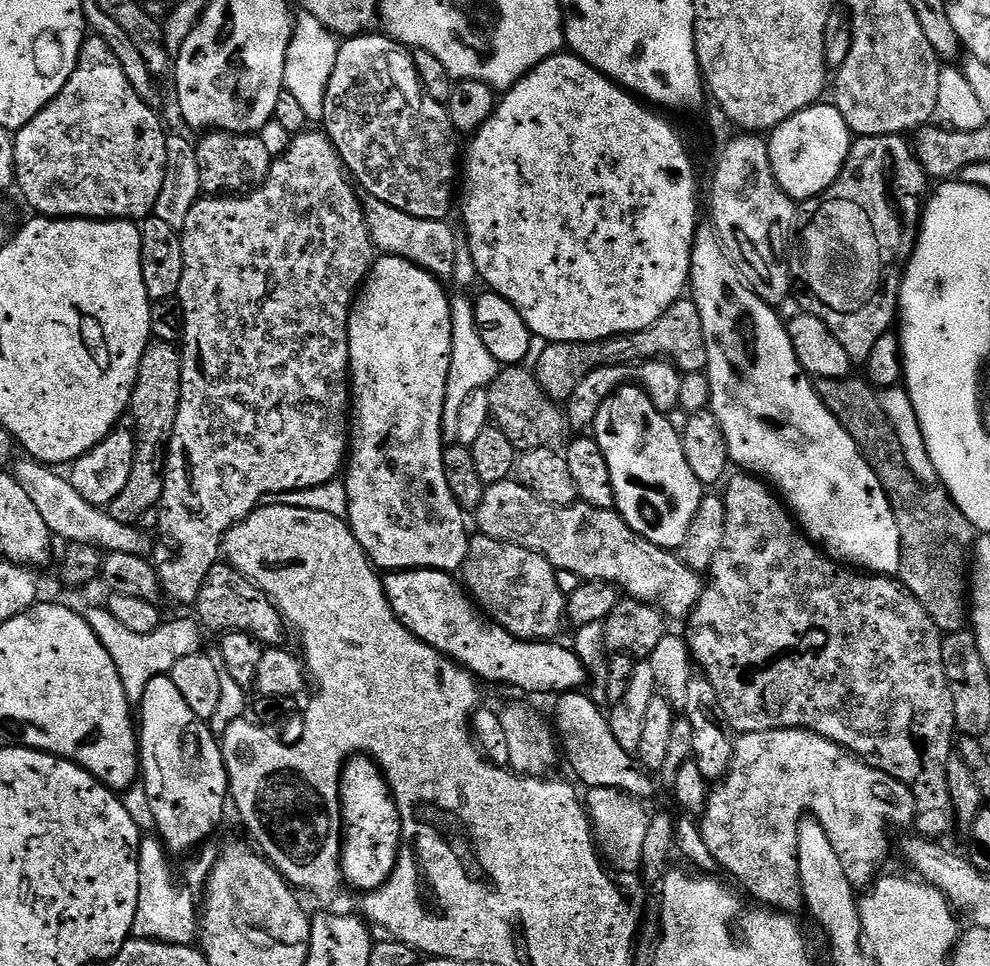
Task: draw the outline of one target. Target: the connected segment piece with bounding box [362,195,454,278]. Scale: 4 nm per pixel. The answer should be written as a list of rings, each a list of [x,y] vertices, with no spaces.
[[[370,195],[363,197],[362,207],[364,209],[364,215],[368,218],[370,238],[381,253],[390,256],[402,256],[410,262],[414,262],[420,268],[428,269],[428,271],[437,278],[452,277],[454,274],[454,227],[448,220],[414,218],[394,206],[383,204],[381,200]]]

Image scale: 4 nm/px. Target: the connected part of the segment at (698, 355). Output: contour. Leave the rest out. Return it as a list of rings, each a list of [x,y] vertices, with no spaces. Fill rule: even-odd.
[[[690,298],[675,300],[646,330],[627,332],[624,336],[611,336],[605,340],[594,342],[558,342],[545,343],[540,357],[536,360],[534,371],[536,380],[548,397],[557,402],[566,402],[574,394],[578,382],[590,374],[590,370],[598,370],[606,366],[635,366],[645,360],[667,358],[680,369],[681,373],[699,372],[702,368],[702,337],[700,335],[700,315],[698,306]]]

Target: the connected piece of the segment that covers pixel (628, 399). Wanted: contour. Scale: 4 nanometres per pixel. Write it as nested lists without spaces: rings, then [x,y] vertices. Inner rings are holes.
[[[628,387],[617,388],[610,398],[606,398],[606,402],[602,402],[594,425],[594,438],[598,446],[602,446],[602,454],[606,454],[606,466],[610,466],[610,478],[614,482],[615,511],[620,513],[638,535],[654,542],[654,546],[678,550],[686,538],[686,530],[690,530],[690,522],[694,522],[694,514],[700,505],[702,486],[698,478],[694,478],[690,462],[686,462],[680,432],[672,425],[671,419],[656,409],[643,388]]]

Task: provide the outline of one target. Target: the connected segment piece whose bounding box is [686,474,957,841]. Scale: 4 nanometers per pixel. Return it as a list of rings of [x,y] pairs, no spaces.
[[[732,474],[727,477],[728,489],[723,489],[722,492],[726,506],[726,532],[722,534],[722,546],[714,554],[714,562],[707,570],[706,583],[698,602],[686,620],[686,641],[691,658],[699,667],[700,664],[704,667],[703,675],[713,684],[714,690],[720,696],[729,729],[740,734],[769,732],[775,728],[807,728],[810,732],[817,732],[822,738],[842,746],[854,756],[859,756],[870,766],[890,774],[890,778],[898,778],[898,782],[902,782],[914,794],[915,831],[930,840],[943,841],[944,835],[956,824],[956,811],[952,808],[952,795],[946,778],[946,762],[954,755],[954,737],[957,730],[954,698],[950,694],[946,670],[942,666],[944,636],[940,628],[934,626],[930,614],[926,614],[918,598],[914,598],[914,594],[909,588],[905,588],[899,579],[879,574],[861,574],[851,567],[841,566],[804,535],[790,515],[789,509],[781,503],[777,493],[763,479],[752,474],[736,475],[740,476]]]

